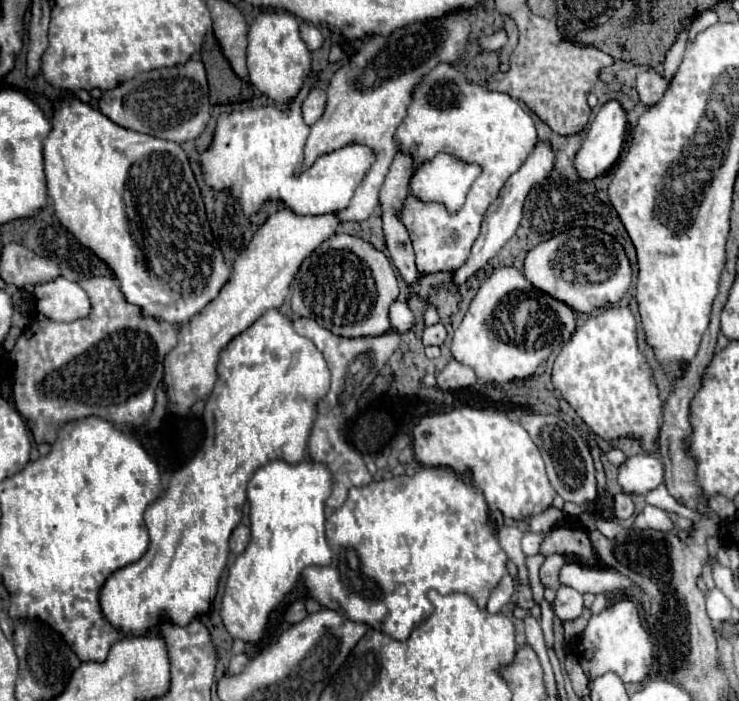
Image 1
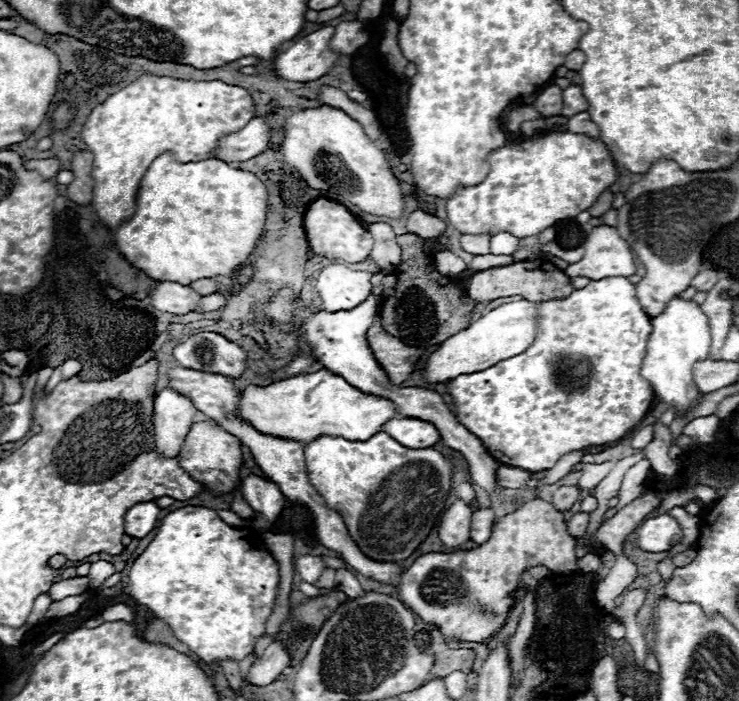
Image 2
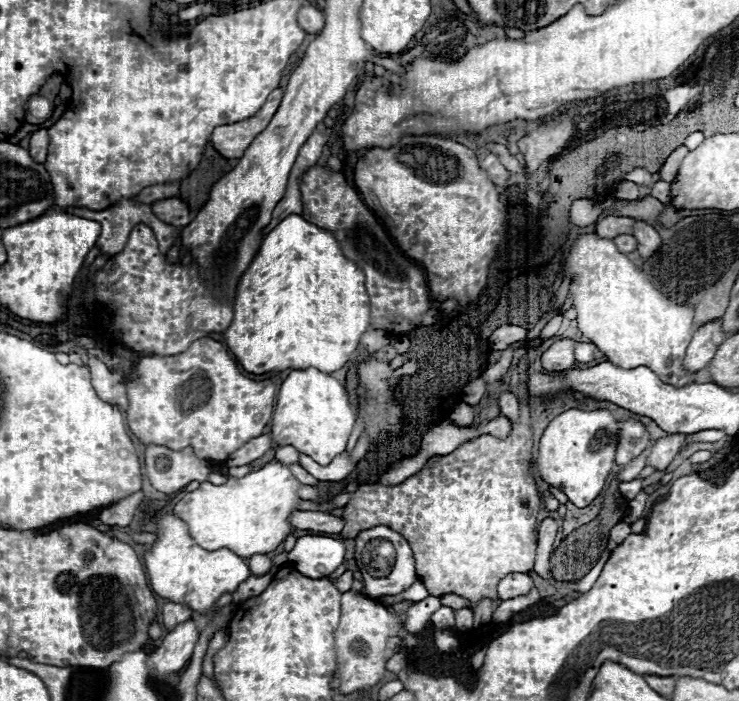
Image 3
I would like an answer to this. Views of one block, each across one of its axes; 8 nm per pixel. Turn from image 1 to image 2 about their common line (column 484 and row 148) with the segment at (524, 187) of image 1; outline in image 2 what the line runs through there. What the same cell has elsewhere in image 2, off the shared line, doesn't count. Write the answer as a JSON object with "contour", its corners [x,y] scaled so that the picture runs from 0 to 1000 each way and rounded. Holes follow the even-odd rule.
{"contour":[[[341,168],[325,188],[306,191],[295,200],[292,211],[287,214],[290,225],[303,231],[330,231],[341,223],[349,223],[360,214],[365,200],[365,183],[355,168]]]}

